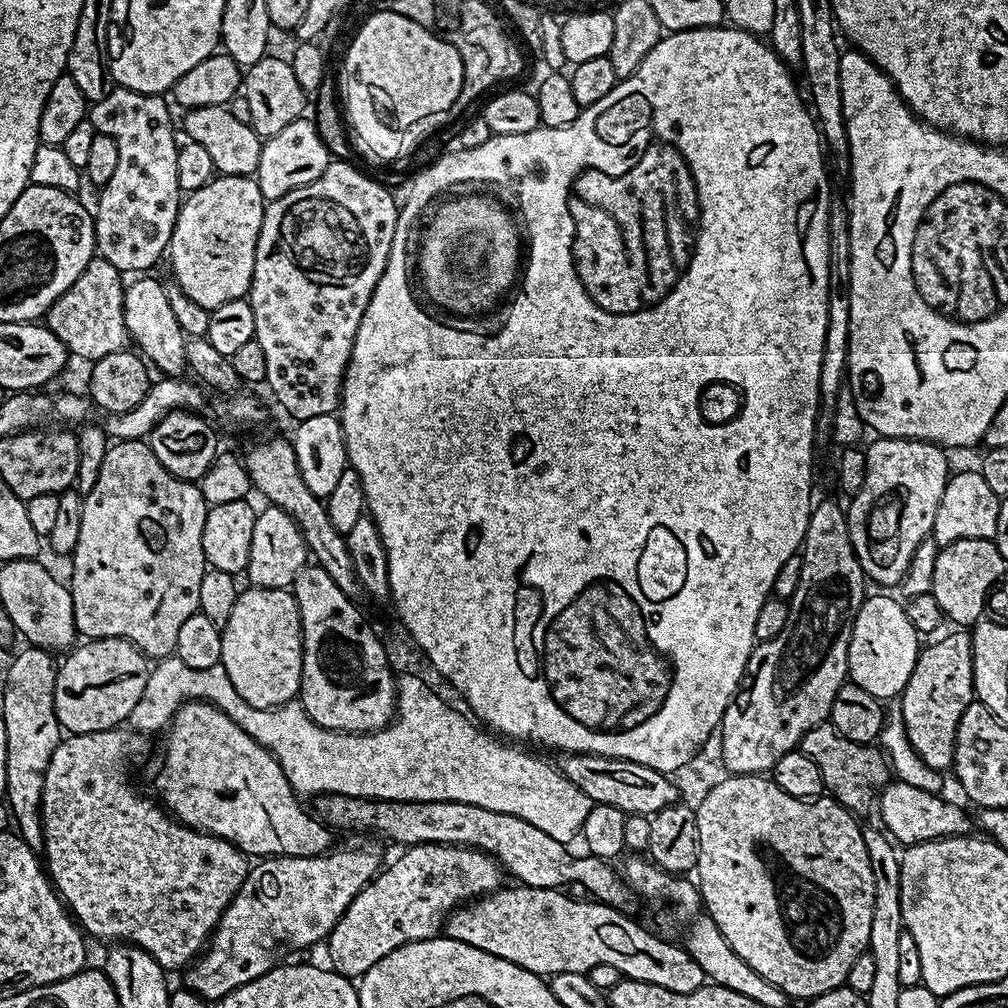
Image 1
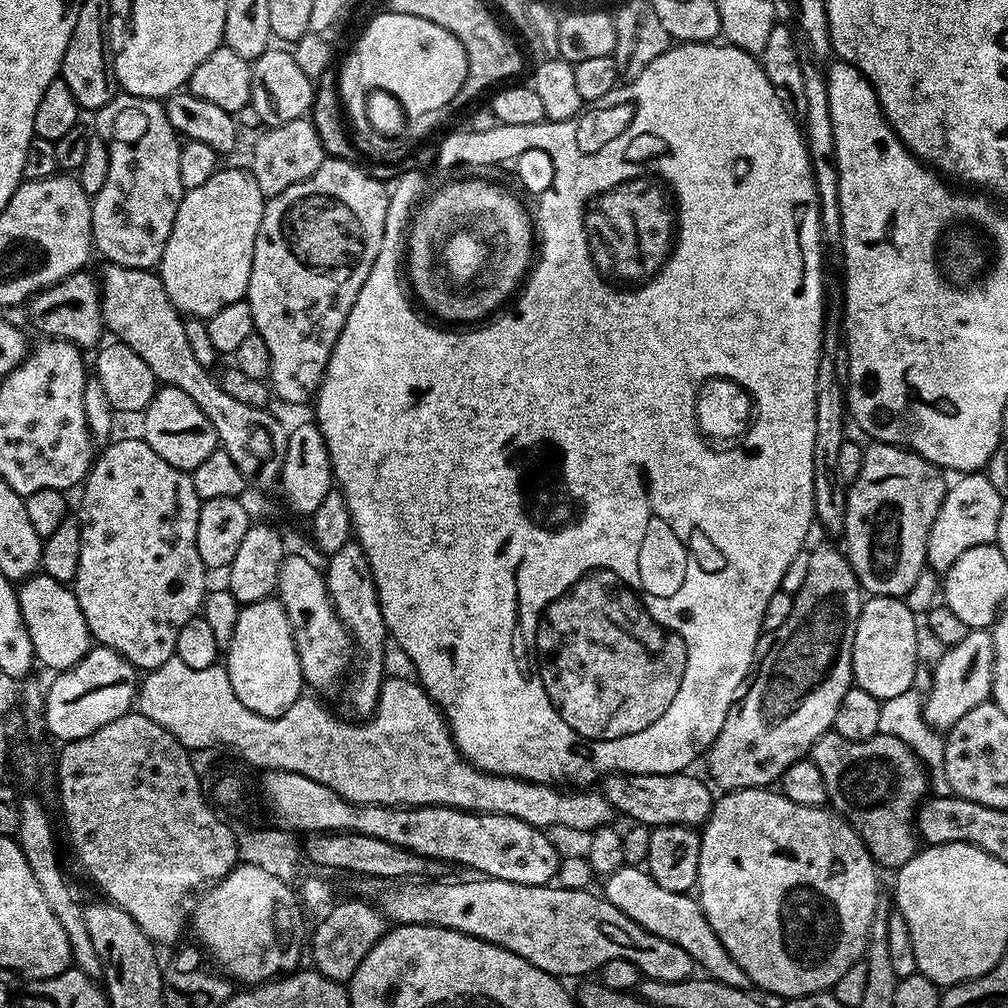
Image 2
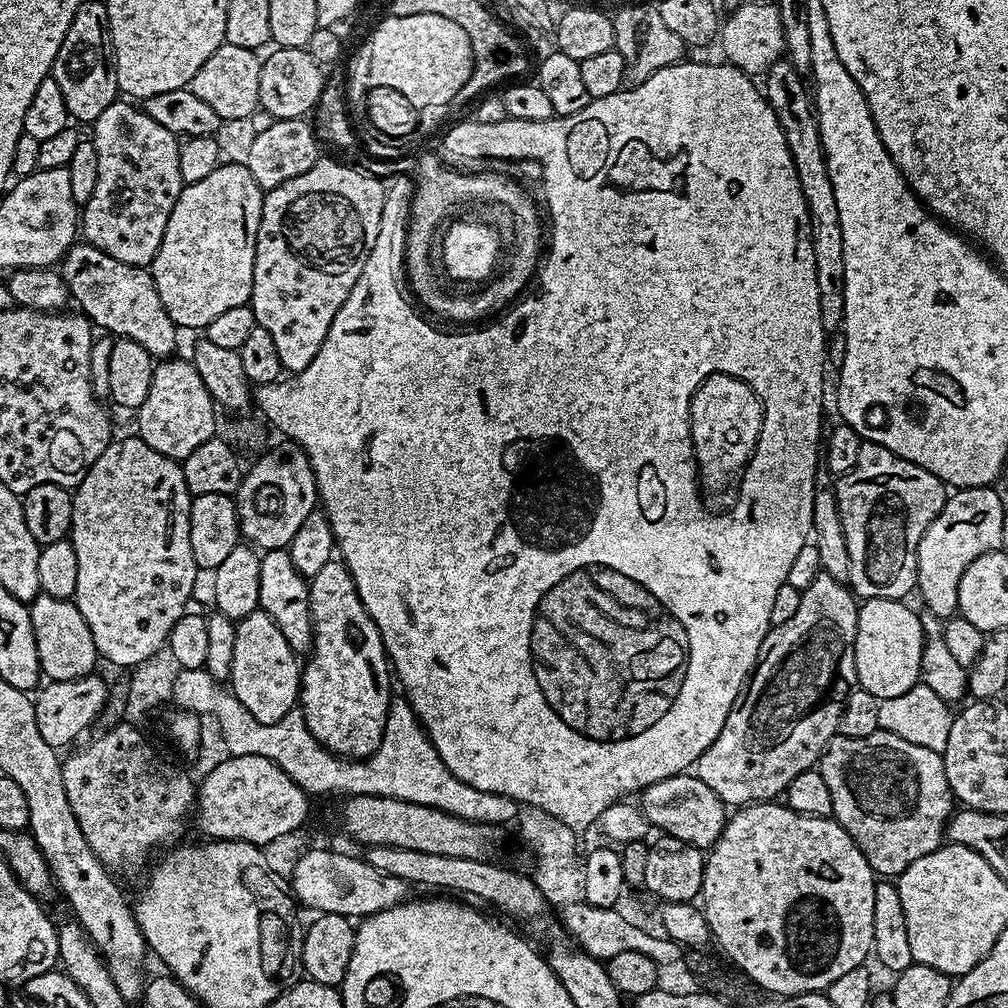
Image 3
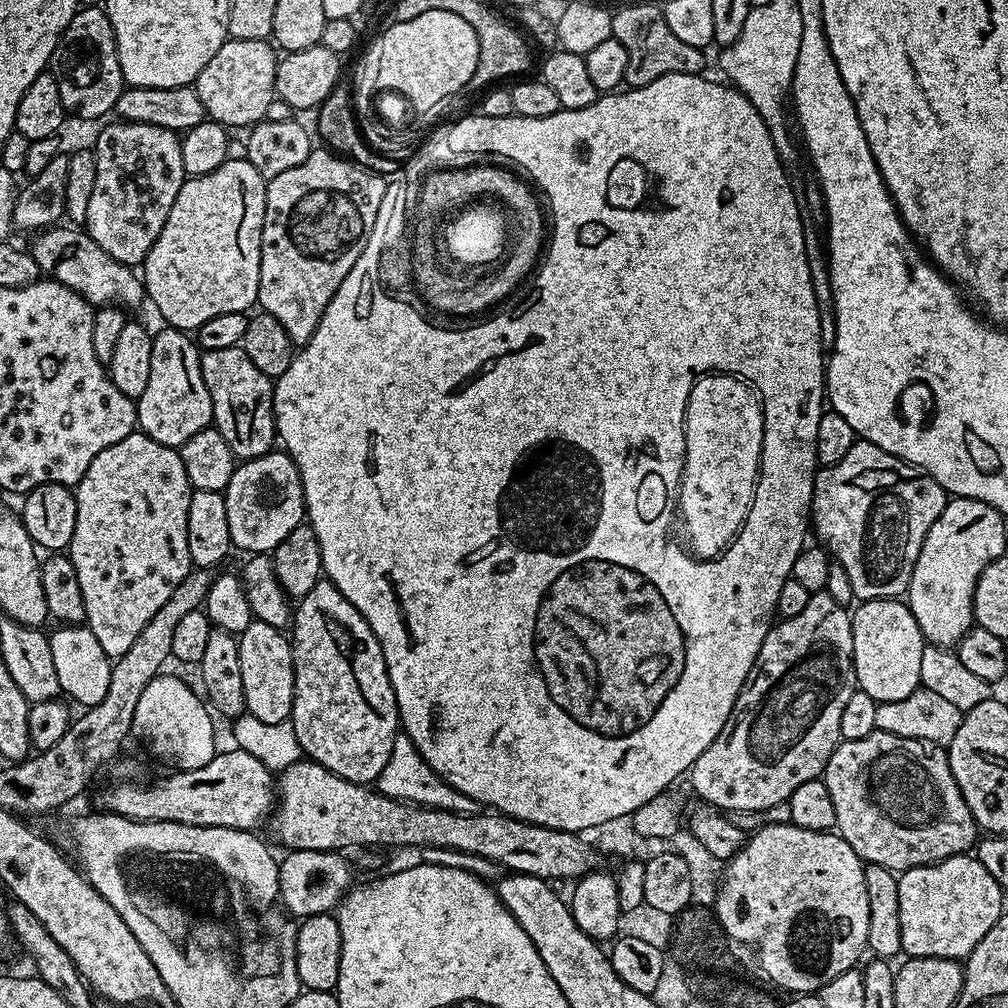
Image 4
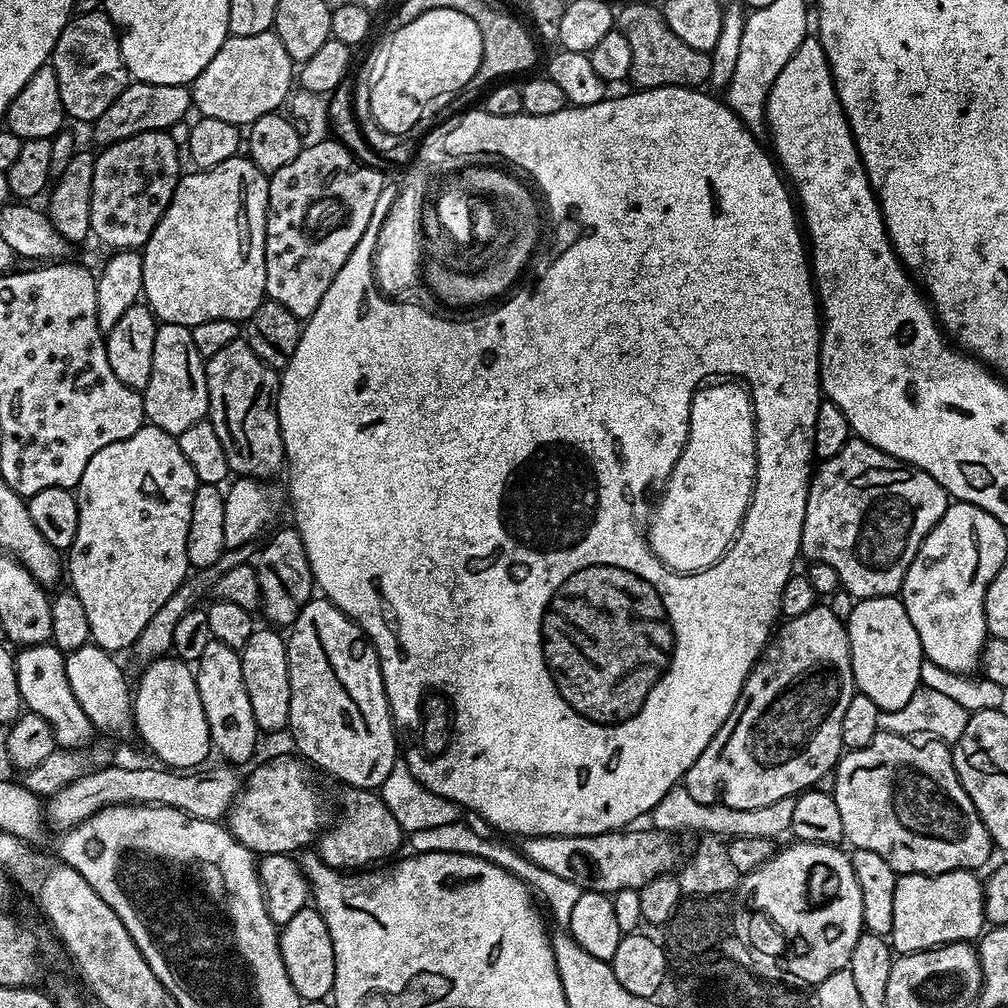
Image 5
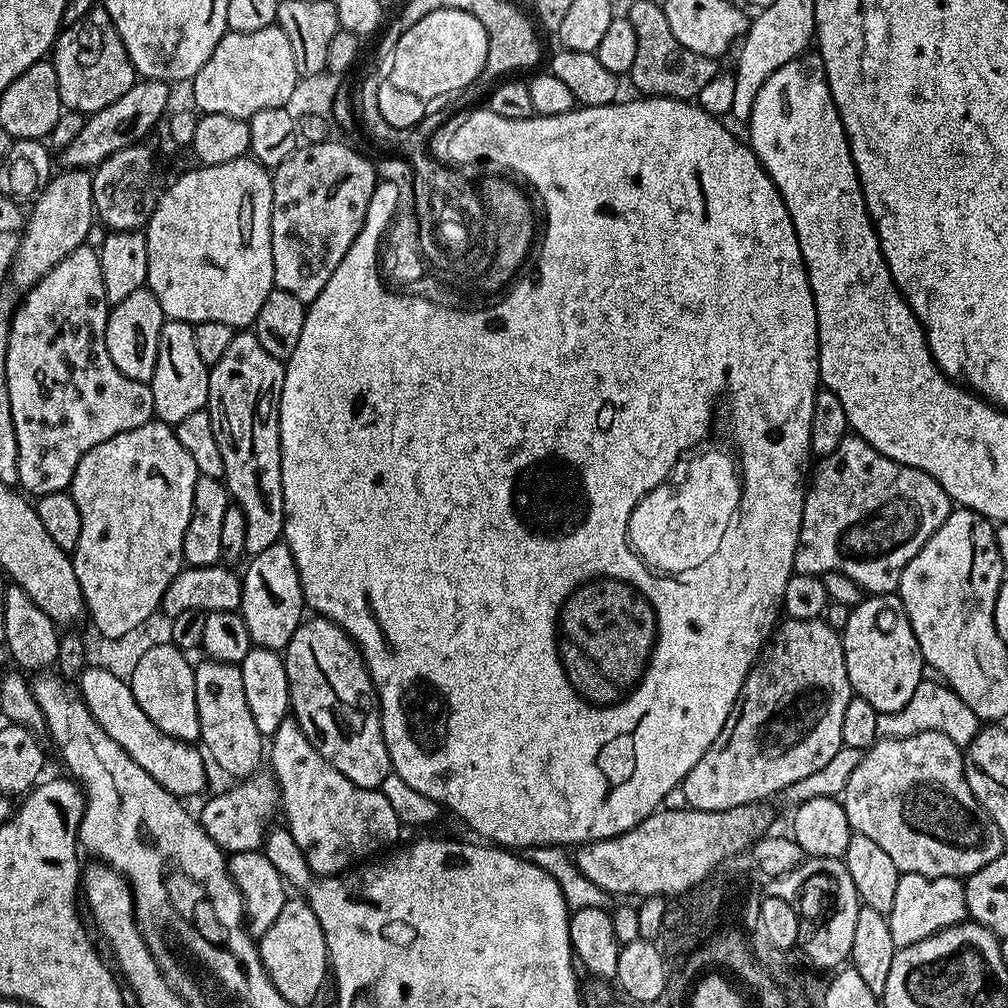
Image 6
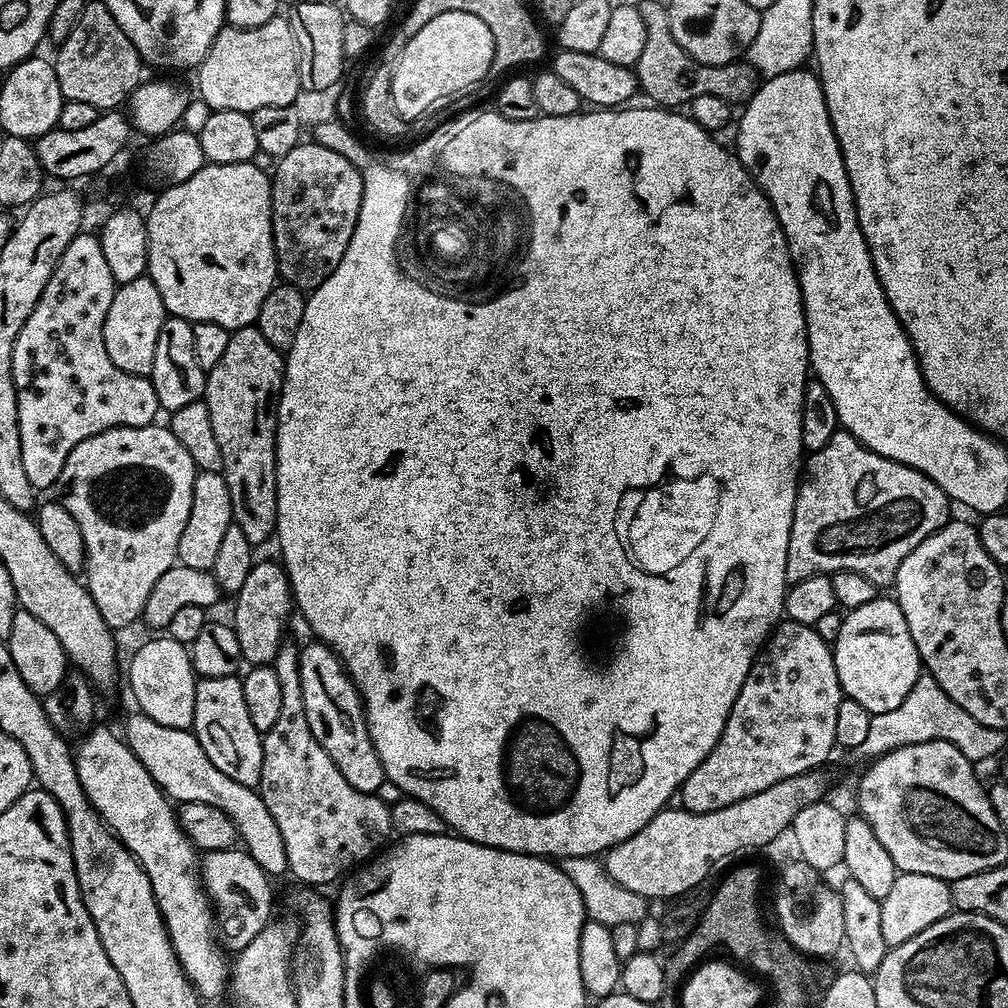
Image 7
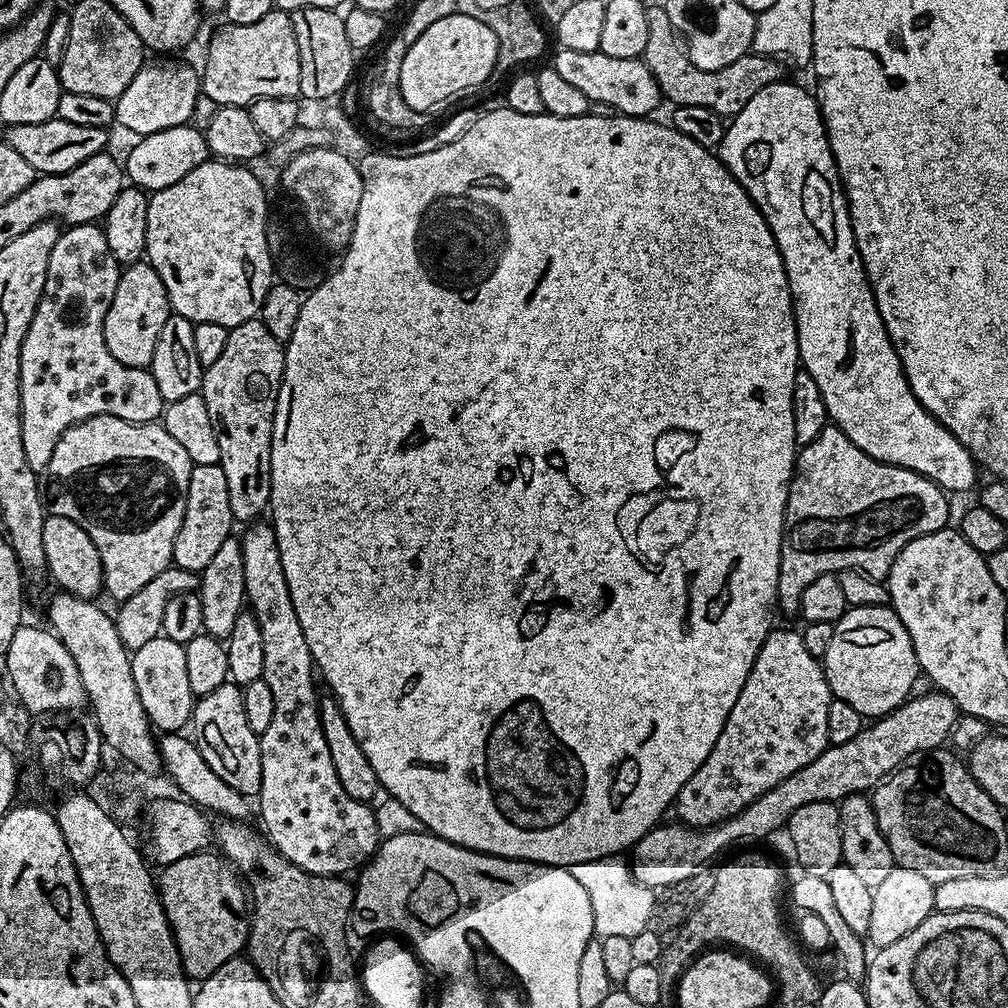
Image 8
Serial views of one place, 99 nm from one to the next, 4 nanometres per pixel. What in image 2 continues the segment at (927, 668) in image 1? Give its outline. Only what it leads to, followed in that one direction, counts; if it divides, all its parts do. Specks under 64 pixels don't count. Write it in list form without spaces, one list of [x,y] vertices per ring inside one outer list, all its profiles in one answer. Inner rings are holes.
[[[973,628],[962,638],[962,642],[949,644],[943,649],[944,652],[936,660],[936,669],[932,672],[932,685],[924,696],[924,717],[930,727],[937,730],[947,730],[962,718],[974,706],[982,706],[989,703],[992,694],[992,671],[994,670],[994,642],[992,633],[986,628]]]

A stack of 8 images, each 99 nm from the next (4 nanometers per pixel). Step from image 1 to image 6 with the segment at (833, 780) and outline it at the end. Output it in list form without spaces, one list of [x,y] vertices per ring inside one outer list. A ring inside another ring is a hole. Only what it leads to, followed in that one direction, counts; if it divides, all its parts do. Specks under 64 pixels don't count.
[[[919,732],[901,740],[891,738],[877,739],[876,743],[857,759],[854,770],[844,787],[842,803],[853,833],[866,834],[866,838],[871,838],[874,842],[878,842],[878,846],[882,846],[882,850],[886,850],[886,854],[890,854],[890,859],[893,860],[894,866],[902,874],[913,872],[914,874],[922,874],[923,876],[954,876],[957,878],[966,878],[970,874],[982,870],[982,866],[994,862],[994,858],[1005,855],[1006,852],[1006,841],[1002,838],[998,826],[994,826],[990,814],[986,814],[986,810],[980,805],[978,798],[974,798],[974,794],[966,782],[964,752],[962,751],[961,745],[954,743],[950,738],[946,738],[946,734],[942,734],[941,732]]]

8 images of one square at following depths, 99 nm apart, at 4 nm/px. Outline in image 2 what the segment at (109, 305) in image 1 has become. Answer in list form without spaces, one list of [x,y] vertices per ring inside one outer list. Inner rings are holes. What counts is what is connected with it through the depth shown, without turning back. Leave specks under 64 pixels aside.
[[[88,270],[75,272],[65,280],[37,292],[27,301],[27,308],[28,316],[33,326],[41,332],[41,337],[65,340],[81,350],[95,349],[101,343],[100,335],[106,332],[100,305],[100,286],[97,277],[93,273],[91,276]]]

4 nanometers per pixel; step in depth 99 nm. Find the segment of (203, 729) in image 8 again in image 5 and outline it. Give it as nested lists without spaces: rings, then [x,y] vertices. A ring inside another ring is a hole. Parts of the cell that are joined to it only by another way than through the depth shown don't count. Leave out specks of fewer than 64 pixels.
[[[206,642],[199,660],[195,661],[198,698],[202,698],[202,710],[206,710],[206,722],[212,735],[212,748],[225,756],[232,766],[244,764],[256,752],[258,729],[254,722],[254,710],[250,710],[250,694],[246,694],[246,682],[242,678],[242,662],[237,649],[226,642]]]

